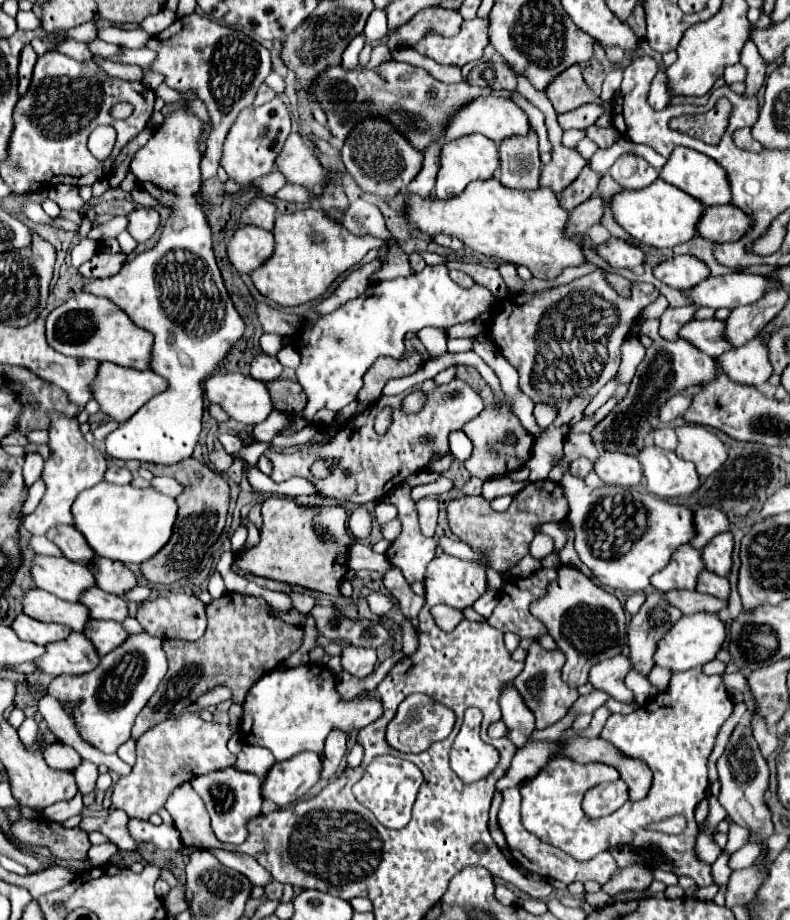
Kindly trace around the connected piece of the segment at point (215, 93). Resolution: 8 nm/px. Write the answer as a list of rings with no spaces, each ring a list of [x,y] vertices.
[[[198,13],[174,21],[168,29],[150,37],[146,47],[156,53],[156,61],[150,63],[150,71],[162,75],[164,83],[180,93],[194,91],[196,99],[200,99],[210,113],[210,133],[206,137],[206,151],[200,161],[202,179],[206,181],[216,175],[226,133],[238,113],[254,103],[258,87],[270,73],[270,53],[252,37]]]

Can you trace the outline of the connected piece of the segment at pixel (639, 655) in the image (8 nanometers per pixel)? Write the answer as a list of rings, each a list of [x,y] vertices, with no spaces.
[[[654,591],[646,597],[644,605],[632,617],[628,627],[628,659],[634,671],[638,671],[644,677],[652,671],[658,641],[680,617],[682,613],[668,605],[662,593]]]

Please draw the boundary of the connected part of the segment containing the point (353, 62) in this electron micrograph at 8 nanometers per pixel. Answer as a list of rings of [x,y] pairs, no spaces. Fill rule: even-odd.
[[[364,35],[354,37],[354,41],[346,47],[346,51],[342,55],[342,67],[344,69],[352,69],[358,65],[358,53],[362,51],[362,47],[364,47]]]

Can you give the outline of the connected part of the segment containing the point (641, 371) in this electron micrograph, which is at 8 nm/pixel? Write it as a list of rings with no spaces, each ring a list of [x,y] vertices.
[[[646,319],[640,325],[640,333],[648,335],[654,341],[654,345],[646,349],[646,357],[638,365],[636,377],[630,383],[626,397],[616,405],[618,411],[608,413],[590,433],[594,445],[598,445],[600,449],[620,449],[626,455],[638,455],[640,449],[646,445],[646,437],[652,431],[652,419],[658,417],[658,409],[662,407],[662,403],[666,403],[670,397],[678,393],[714,381],[716,377],[714,359],[706,357],[684,339],[678,339],[674,343],[662,339],[658,335],[658,319]]]

